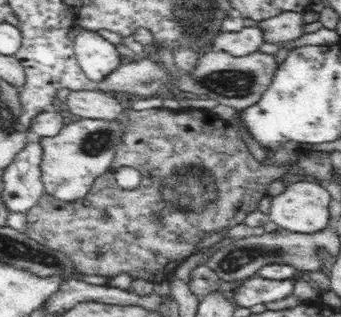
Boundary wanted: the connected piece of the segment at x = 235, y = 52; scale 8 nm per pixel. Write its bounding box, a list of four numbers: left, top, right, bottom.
[214,27,264,56]

